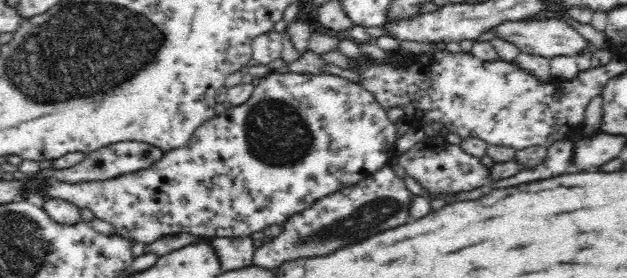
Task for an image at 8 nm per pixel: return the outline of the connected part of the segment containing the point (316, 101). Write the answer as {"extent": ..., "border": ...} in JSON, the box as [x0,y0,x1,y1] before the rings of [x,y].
{"extent":[23,72,399,245],"border":[[[270,72],[264,78],[259,80],[257,86],[254,87],[251,97],[241,105],[231,106],[227,108],[225,113],[213,117],[206,121],[201,127],[194,131],[189,143],[185,147],[172,149],[165,152],[159,161],[155,161],[151,167],[133,171],[133,173],[125,173],[119,177],[113,177],[105,181],[90,181],[76,184],[70,183],[49,183],[47,187],[33,179],[27,183],[29,191],[23,195],[23,199],[29,199],[33,195],[37,195],[39,191],[45,193],[51,199],[62,199],[79,209],[87,207],[94,213],[94,217],[102,219],[113,224],[115,233],[124,238],[128,238],[132,242],[145,243],[149,245],[163,236],[178,236],[180,233],[190,233],[203,237],[243,237],[261,231],[267,225],[282,225],[291,215],[301,213],[304,209],[311,207],[318,199],[338,192],[340,189],[349,188],[350,185],[358,184],[359,181],[375,173],[378,169],[390,164],[393,157],[393,148],[395,141],[399,138],[399,134],[393,123],[387,116],[387,110],[374,98],[374,95],[359,84],[343,79],[343,77],[335,77],[335,75],[307,75],[301,73],[278,73]]]}

